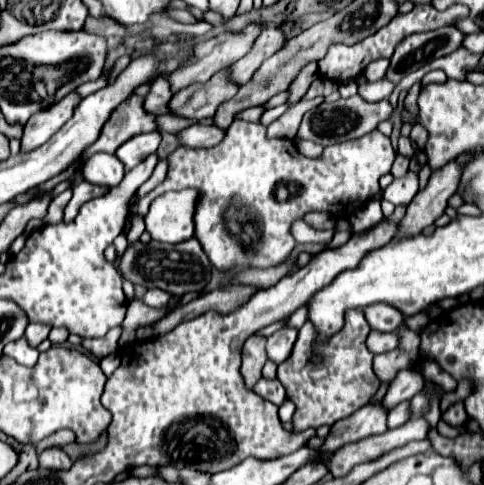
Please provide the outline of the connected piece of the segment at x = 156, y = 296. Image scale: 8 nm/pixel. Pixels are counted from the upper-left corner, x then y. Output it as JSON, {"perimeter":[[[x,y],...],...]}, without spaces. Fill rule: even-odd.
{"perimeter":[[[151,288],[151,290],[147,290],[147,294],[145,294],[143,302],[145,302],[145,304],[149,304],[151,308],[165,308],[165,306],[169,304],[169,300],[171,300],[171,298],[173,298],[173,296],[171,296],[169,292],[159,290],[159,288]]]}

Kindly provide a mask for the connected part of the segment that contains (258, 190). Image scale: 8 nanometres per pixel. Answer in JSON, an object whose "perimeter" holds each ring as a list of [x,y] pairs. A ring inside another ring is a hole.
{"perimeter":[[[235,120],[221,144],[213,148],[179,146],[167,160],[167,178],[151,192],[151,198],[169,190],[201,190],[203,196],[195,212],[195,238],[201,242],[211,264],[227,272],[235,268],[271,268],[283,264],[297,244],[291,234],[291,224],[307,212],[327,212],[335,220],[355,214],[377,194],[379,178],[391,172],[395,150],[387,136],[373,130],[357,140],[325,148],[319,158],[305,158],[295,150],[291,140],[269,140],[265,126]],[[229,206],[235,208],[239,218],[243,218],[247,210],[253,212],[257,228],[243,228],[245,248],[225,226],[223,214]]]}

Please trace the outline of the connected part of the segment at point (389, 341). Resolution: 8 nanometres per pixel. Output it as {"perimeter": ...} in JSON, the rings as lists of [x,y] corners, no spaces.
{"perimeter":[[[371,330],[369,336],[367,336],[367,346],[369,346],[369,352],[371,352],[371,354],[389,352],[389,350],[397,348],[397,344],[399,344],[399,338],[397,338],[393,332],[385,334],[385,332]]]}

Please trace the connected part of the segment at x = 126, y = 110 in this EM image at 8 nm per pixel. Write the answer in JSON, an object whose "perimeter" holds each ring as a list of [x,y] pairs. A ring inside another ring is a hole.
{"perimeter":[[[131,96],[129,100],[121,102],[111,118],[105,122],[97,142],[93,142],[83,152],[83,160],[97,152],[109,152],[113,154],[125,140],[143,134],[143,132],[155,132],[157,130],[157,114],[151,114],[143,108],[141,96]]]}

